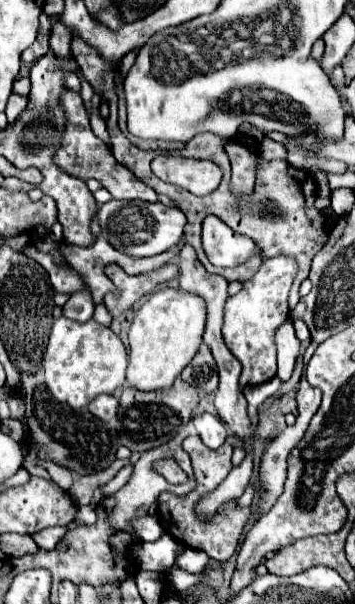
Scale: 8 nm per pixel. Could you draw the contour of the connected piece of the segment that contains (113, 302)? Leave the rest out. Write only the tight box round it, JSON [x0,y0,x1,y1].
[104,257,178,317]

